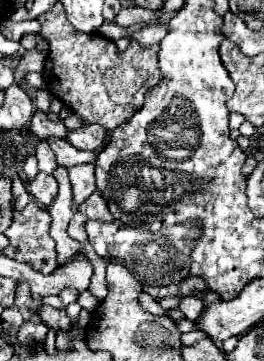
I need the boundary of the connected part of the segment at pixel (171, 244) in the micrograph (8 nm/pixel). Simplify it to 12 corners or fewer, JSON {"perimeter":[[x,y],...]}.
{"perimeter":[[88,221],[100,257],[122,259],[146,287],[184,281],[200,221],[152,233]]}

